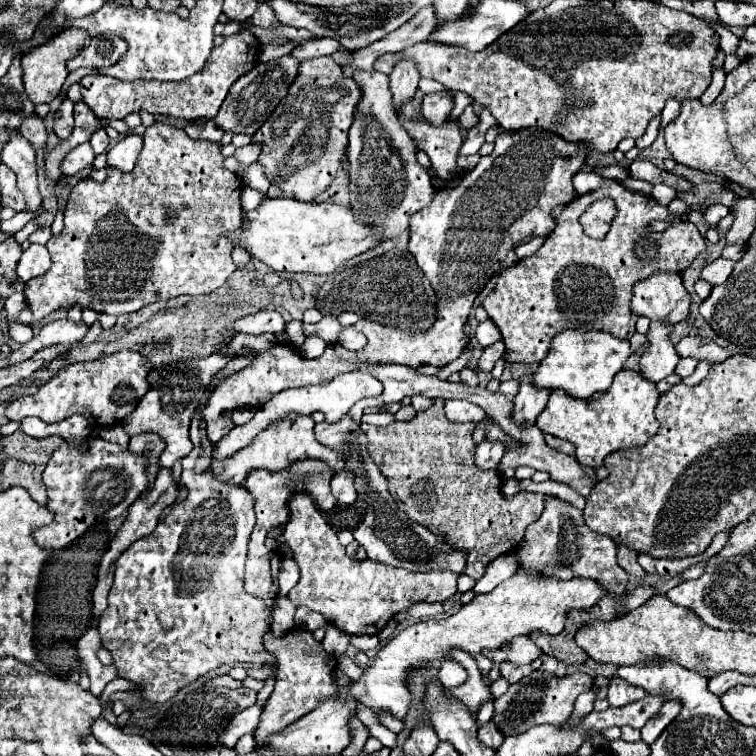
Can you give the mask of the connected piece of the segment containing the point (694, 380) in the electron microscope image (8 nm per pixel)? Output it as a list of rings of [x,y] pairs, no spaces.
[[[699,361],[694,373],[688,377],[683,378],[681,382],[688,386],[694,386],[698,384],[707,376],[711,365],[712,363],[707,361]]]

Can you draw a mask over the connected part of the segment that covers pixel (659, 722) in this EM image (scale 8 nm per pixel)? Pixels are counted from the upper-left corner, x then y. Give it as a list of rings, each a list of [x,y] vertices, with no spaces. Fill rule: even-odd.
[[[669,701],[669,703],[663,703],[661,709],[645,723],[645,727],[641,729],[641,739],[651,745],[659,735],[661,731],[677,717],[677,713],[681,711],[681,703],[677,701]]]

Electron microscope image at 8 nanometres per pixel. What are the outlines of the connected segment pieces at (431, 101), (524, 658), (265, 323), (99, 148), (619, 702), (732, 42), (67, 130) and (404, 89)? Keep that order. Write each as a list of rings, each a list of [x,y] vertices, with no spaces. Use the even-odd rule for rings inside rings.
[[[429,93],[423,97],[421,113],[431,125],[443,125],[449,121],[453,109],[453,99],[445,93]]]
[[[515,637],[505,652],[497,649],[485,650],[484,655],[498,664],[510,661],[513,665],[525,665],[531,663],[533,659],[539,659],[543,651],[529,637]]]
[[[259,311],[255,315],[249,315],[249,317],[243,317],[235,321],[231,325],[229,337],[238,333],[255,333],[255,335],[273,333],[273,335],[277,335],[283,329],[285,329],[285,319],[281,317],[281,313],[277,313],[277,311]]]
[[[97,129],[95,133],[93,133],[93,137],[91,137],[91,147],[93,147],[93,151],[95,151],[95,155],[101,155],[101,153],[105,153],[107,151],[107,147],[111,145],[111,141],[109,141],[109,137],[107,137],[107,133],[105,133],[105,129]]]
[[[611,679],[607,701],[611,707],[623,707],[623,705],[629,705],[629,703],[643,699],[645,695],[647,693],[643,689],[637,689],[635,685],[629,685],[623,679]]]
[[[709,23],[709,27],[713,27],[713,29],[721,35],[721,51],[723,51],[725,55],[737,51],[737,47],[739,47],[739,37],[737,37],[737,35],[733,35],[727,27],[721,27],[721,25],[717,25],[717,23]]]
[[[65,99],[59,107],[59,111],[55,113],[55,133],[59,139],[67,139],[73,131],[73,103],[69,99]]]
[[[399,61],[389,75],[389,85],[393,93],[393,105],[395,111],[401,111],[407,101],[411,101],[417,93],[417,83],[419,83],[419,73],[413,61]]]

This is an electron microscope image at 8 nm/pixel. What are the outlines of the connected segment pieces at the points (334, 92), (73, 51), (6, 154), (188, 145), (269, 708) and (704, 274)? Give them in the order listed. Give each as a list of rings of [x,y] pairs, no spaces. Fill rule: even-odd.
[[[317,57],[311,61],[303,61],[299,65],[297,77],[291,83],[285,99],[275,107],[269,121],[253,135],[251,143],[261,143],[261,155],[259,163],[265,169],[267,179],[271,181],[271,187],[267,191],[267,197],[289,197],[297,201],[315,201],[317,195],[321,195],[333,181],[337,169],[341,167],[341,159],[347,151],[347,133],[353,123],[353,115],[357,111],[357,103],[361,99],[361,89],[353,77],[347,77],[343,69],[331,59],[331,57]]]
[[[67,27],[65,33],[61,33],[61,37],[57,37],[57,41],[53,41],[53,45],[43,45],[41,49],[33,49],[33,53],[25,53],[25,57],[21,57],[23,83],[25,83],[25,91],[27,91],[33,105],[51,103],[59,95],[61,85],[65,83],[65,79],[69,75],[67,61],[77,57],[77,53],[83,47],[87,47],[89,41],[91,41],[91,37],[89,37],[89,33],[85,29]]]
[[[9,133],[11,141],[3,149],[3,163],[11,167],[17,175],[17,187],[25,193],[27,207],[25,211],[35,211],[41,205],[41,193],[37,189],[37,163],[35,151],[29,147],[29,141],[17,133]]]
[[[155,123],[153,127],[147,127],[147,131],[143,135],[143,149],[139,153],[139,159],[135,163],[133,173],[117,173],[117,169],[109,169],[109,167],[107,167],[107,173],[109,173],[109,177],[107,177],[105,183],[85,179],[85,181],[77,183],[77,187],[73,187],[69,201],[67,201],[67,207],[65,207],[65,227],[59,235],[53,235],[47,243],[47,249],[49,249],[51,259],[53,259],[53,267],[43,277],[35,277],[35,279],[25,283],[23,295],[25,295],[29,309],[33,311],[33,319],[31,319],[29,327],[35,327],[49,313],[53,313],[57,309],[71,309],[73,305],[81,305],[81,309],[93,309],[97,313],[107,313],[107,315],[117,317],[117,315],[123,315],[123,313],[137,311],[137,309],[149,305],[149,303],[155,303],[155,301],[173,299],[173,297],[179,297],[179,295],[213,293],[237,269],[233,259],[231,259],[233,243],[229,241],[229,233],[239,229],[239,225],[241,225],[241,181],[239,181],[237,175],[223,169],[221,143],[197,141],[197,139],[191,139],[183,129],[175,129],[171,125]]]
[[[295,627],[283,637],[275,637],[271,629],[263,637],[265,647],[277,657],[277,683],[269,697],[269,701],[263,707],[261,721],[255,729],[255,739],[261,743],[265,737],[279,733],[285,729],[285,725],[291,725],[297,721],[297,717],[303,717],[309,713],[309,709],[315,709],[325,697],[337,693],[333,683],[333,669],[337,665],[337,659],[333,659],[319,641],[315,641],[313,633],[303,627]]]
[[[719,257],[719,259],[711,261],[711,263],[707,263],[707,265],[701,269],[701,275],[699,275],[699,277],[701,277],[703,281],[711,283],[711,285],[721,285],[721,283],[727,281],[729,273],[733,271],[733,265],[735,265],[733,261]]]

